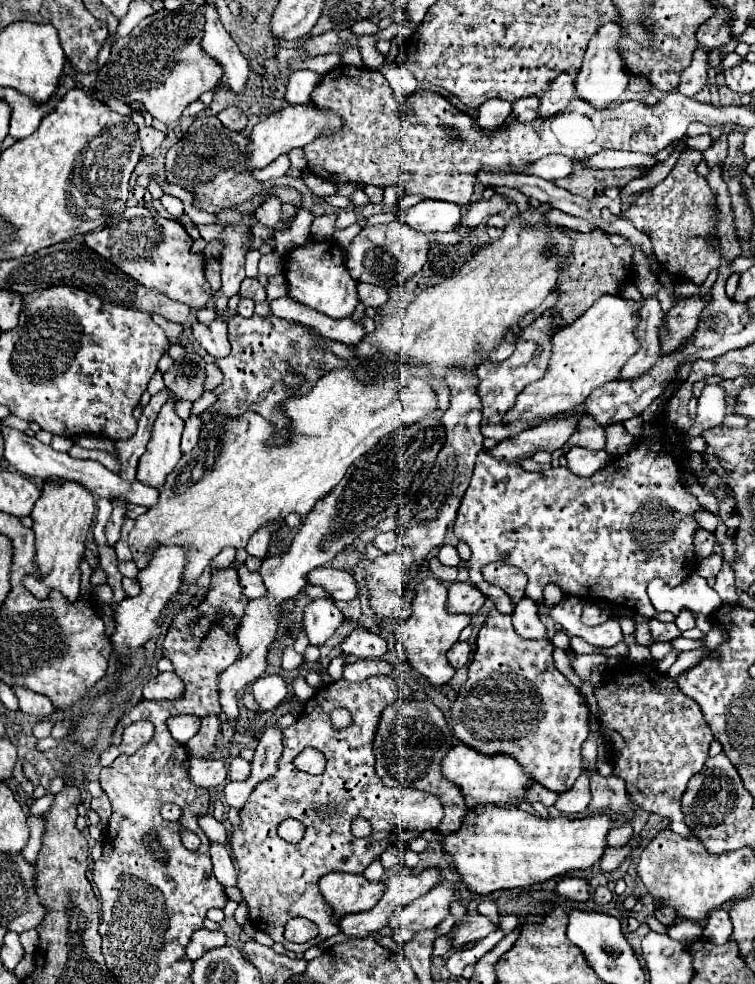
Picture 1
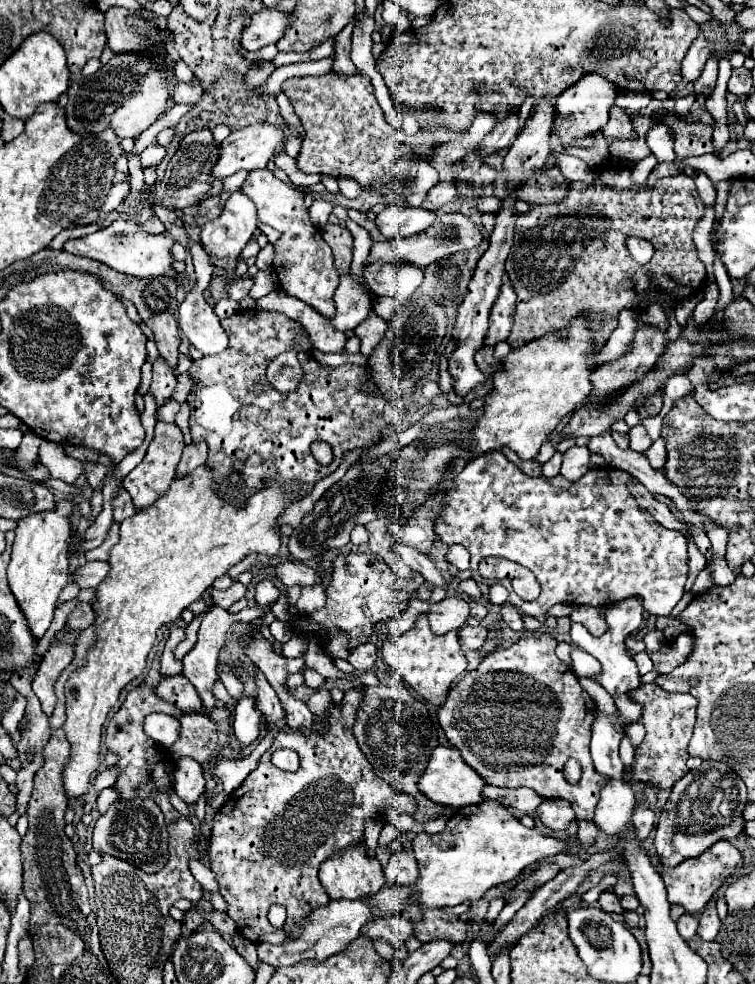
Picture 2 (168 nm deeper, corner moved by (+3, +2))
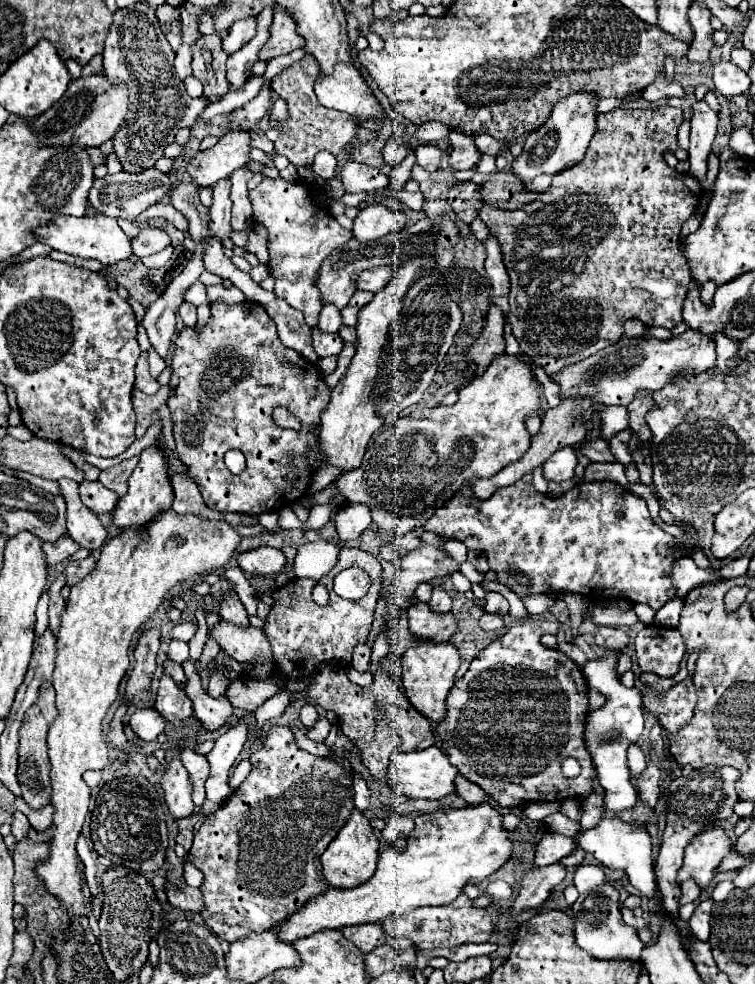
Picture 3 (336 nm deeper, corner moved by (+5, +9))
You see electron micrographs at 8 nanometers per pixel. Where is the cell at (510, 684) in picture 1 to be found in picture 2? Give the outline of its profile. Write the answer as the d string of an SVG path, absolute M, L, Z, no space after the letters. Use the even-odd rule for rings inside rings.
M525 639L511 647L499 647L449 691L437 717L447 741L459 749L463 761L475 769L487 785L509 789L529 787L543 799L565 799L571 805L581 805L581 799L599 799L599 789L605 783L605 779L591 767L589 755L595 703L579 685L573 669L557 659L555 647L555 639ZM569 757L577 759L583 767L583 777L577 785L569 785L563 779L563 761Z

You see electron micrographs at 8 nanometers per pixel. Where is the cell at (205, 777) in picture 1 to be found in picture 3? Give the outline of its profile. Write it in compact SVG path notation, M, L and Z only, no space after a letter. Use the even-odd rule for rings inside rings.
M171 760L165 766L161 786L165 792L165 802L169 806L169 812L175 818L185 818L195 812L195 804L191 800L193 782L189 780L189 772L185 772L185 766L179 760Z

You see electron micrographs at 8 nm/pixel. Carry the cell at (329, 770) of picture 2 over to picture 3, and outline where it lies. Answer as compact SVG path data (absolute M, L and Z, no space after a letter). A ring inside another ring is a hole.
M271 726L261 748L249 756L253 764L251 774L215 812L205 818L195 834L189 862L205 876L201 886L205 910L201 916L209 930L219 938L235 942L249 932L265 932L279 922L285 922L311 898L329 888L327 880L321 880L319 858L355 810L353 770L345 770L343 760L349 762L349 754L361 756L361 752L357 752L357 746L337 726L325 738L325 746L333 752L333 758L313 756L299 750L293 732L287 726Z

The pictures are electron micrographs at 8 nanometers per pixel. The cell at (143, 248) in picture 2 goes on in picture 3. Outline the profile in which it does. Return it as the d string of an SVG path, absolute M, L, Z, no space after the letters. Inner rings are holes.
M57 216L55 220L51 220L49 226L43 226L37 230L37 240L43 244L49 244L51 248L59 250L59 252L67 252L71 256L79 256L79 258L93 258L99 260L101 264L117 264L121 260L127 260L133 254L131 248L131 236L127 236L115 218L109 216L83 216L83 218L75 218L75 216Z

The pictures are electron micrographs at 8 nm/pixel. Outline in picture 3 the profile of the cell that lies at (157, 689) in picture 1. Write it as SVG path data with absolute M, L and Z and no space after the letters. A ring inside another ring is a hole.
M193 668L193 682L189 680L183 688L183 692L189 696L189 700L193 702L193 710L197 720L203 722L203 726L207 730L217 730L221 728L227 718L233 714L233 706L229 704L229 700L225 696L221 698L211 698L207 694L207 690L201 684L201 676L199 672Z

